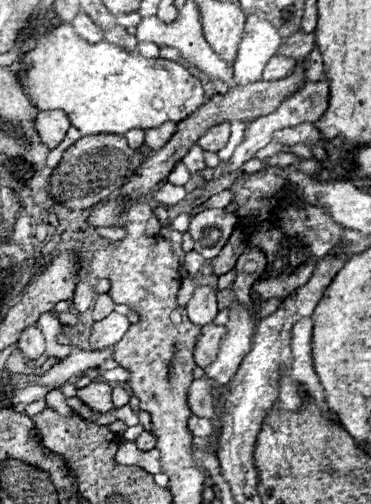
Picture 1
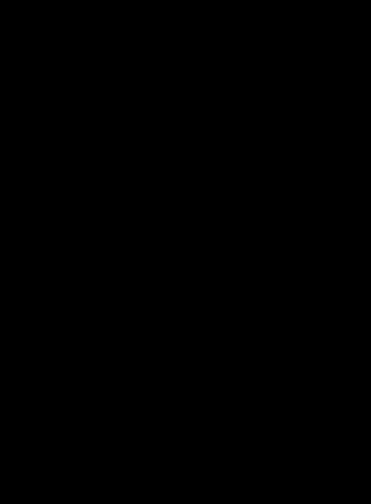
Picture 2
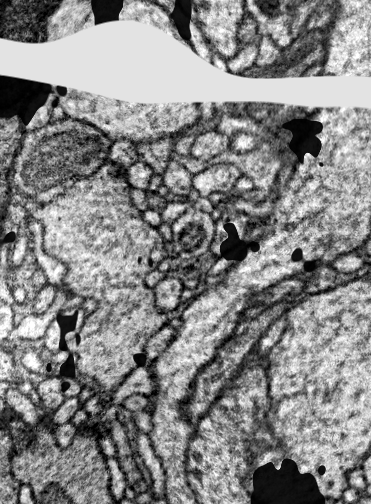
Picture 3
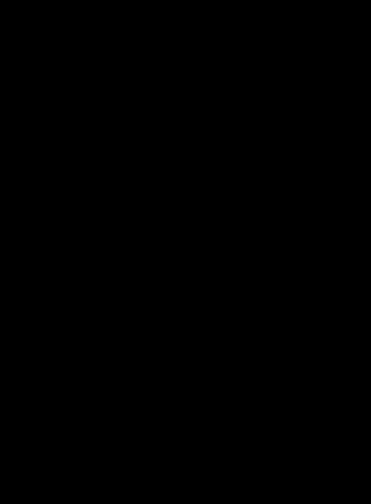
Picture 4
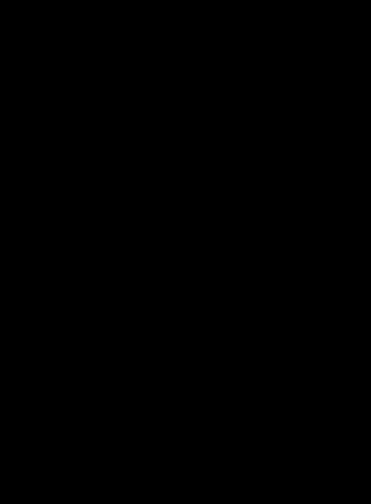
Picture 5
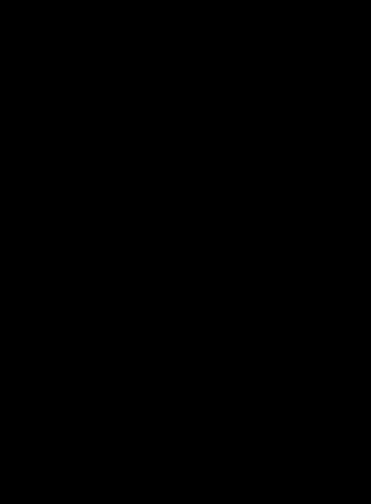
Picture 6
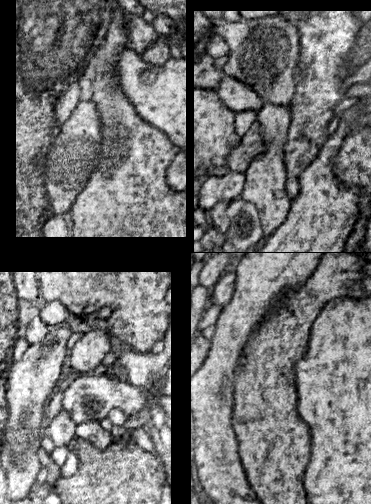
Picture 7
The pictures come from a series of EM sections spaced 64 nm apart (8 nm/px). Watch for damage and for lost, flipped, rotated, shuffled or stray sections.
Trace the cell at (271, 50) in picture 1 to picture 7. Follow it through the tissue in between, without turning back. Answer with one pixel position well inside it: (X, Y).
(265, 179)

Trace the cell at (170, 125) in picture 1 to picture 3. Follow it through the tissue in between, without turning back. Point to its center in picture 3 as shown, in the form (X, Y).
(157, 154)

